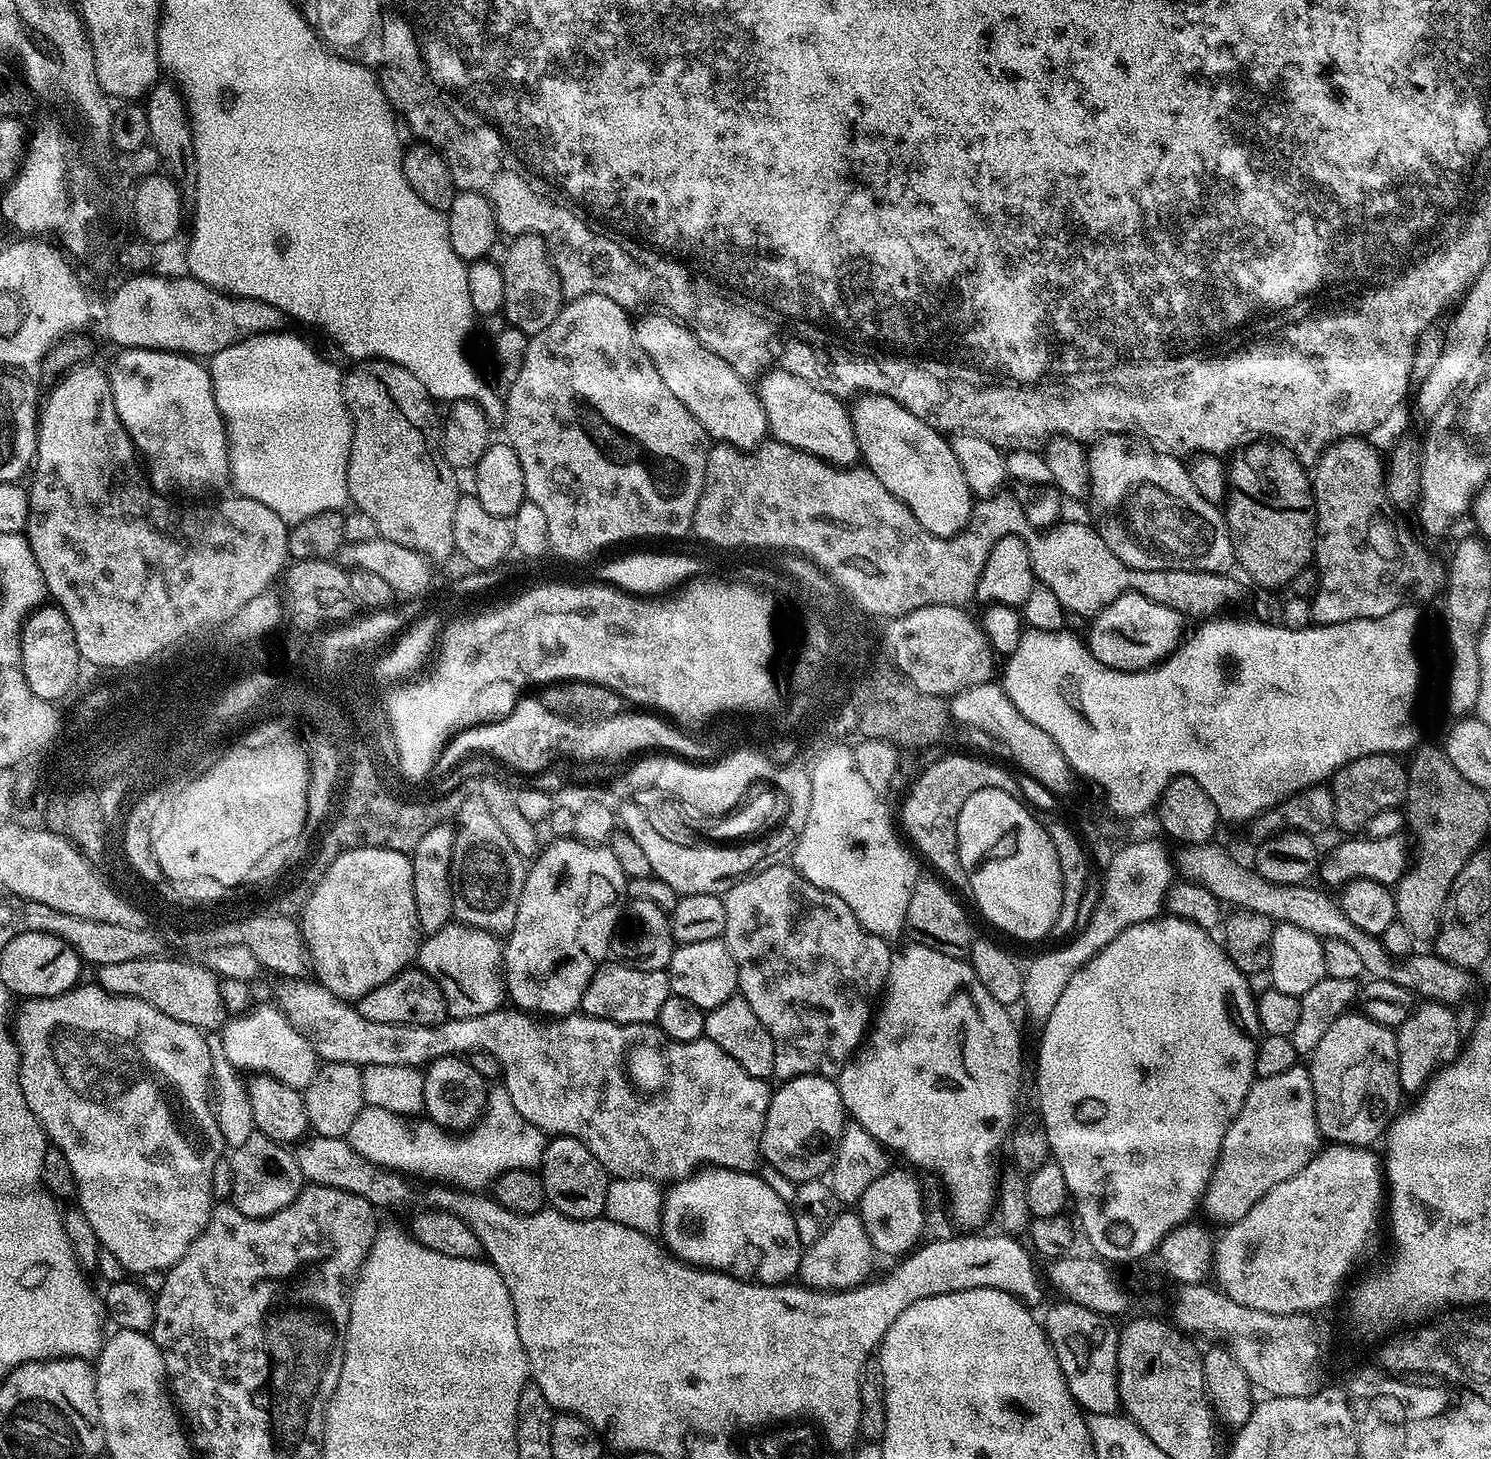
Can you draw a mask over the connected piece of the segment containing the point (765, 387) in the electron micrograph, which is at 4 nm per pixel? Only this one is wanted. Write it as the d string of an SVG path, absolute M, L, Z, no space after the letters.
M777 367L765 371L758 383L760 404L766 410L769 433L775 439L791 448L813 452L815 456L821 456L837 466L852 466L857 463L860 447L849 409L841 397L826 390L818 390L818 386L806 382L806 378L798 378Z

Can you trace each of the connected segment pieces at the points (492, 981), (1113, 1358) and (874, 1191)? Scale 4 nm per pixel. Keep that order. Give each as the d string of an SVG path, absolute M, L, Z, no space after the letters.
M449 922L442 930L423 937L415 963L421 972L425 972L427 976L434 978L434 982L438 982L438 990L442 990L446 998L449 1017L461 1020L474 1018L478 1014L490 1014L505 1003L504 948L501 941L491 932L481 928L471 928L468 924Z
M1060 1302L1061 1304L1056 1304L1052 1309L1049 1310L1045 1316L1042 1316L1042 1323L1044 1326L1044 1333L1048 1335L1048 1341L1050 1346L1054 1350L1054 1354L1058 1358L1058 1366L1062 1370L1062 1374L1066 1378L1066 1386L1070 1390L1070 1394L1076 1403L1080 1405L1081 1409L1088 1414L1110 1414L1111 1412L1116 1412L1120 1408L1120 1391L1116 1385L1116 1367L1118 1366L1118 1342L1120 1341L1120 1333L1118 1331L1117 1325L1109 1317L1102 1315L1100 1312L1095 1312L1094 1310L1086 1310L1086 1306L1078 1306L1077 1304L1069 1304L1067 1302Z
M896 1166L889 1167L878 1182L873 1182L862 1194L858 1205L858 1215L873 1249L884 1256L903 1257L921 1243L924 1232L926 1209L922 1202L922 1185L908 1172Z

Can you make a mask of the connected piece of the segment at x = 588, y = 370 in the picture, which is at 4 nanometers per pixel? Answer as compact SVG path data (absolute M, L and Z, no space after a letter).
M586 294L577 300L569 300L560 309L558 318L546 326L537 336L529 339L526 354L522 358L522 370L518 378L514 378L514 386L506 389L504 396L504 423L502 431L506 435L506 443L518 454L518 462L522 462L524 475L524 495L544 511L546 523L550 530L549 549L553 553L565 556L568 560L576 560L579 556L588 556L607 544L616 544L619 540L632 540L635 536L684 536L692 532L694 510L698 506L698 498L702 494L704 475L706 474L706 458L710 447L710 438L704 433L694 414L670 394L666 382L658 375L654 362L650 362L647 354L636 344L633 321L628 321L629 313L614 298L606 298L606 294Z

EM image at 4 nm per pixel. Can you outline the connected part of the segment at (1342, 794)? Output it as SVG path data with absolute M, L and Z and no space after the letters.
M1379 752L1373 756L1351 760L1332 773L1330 787L1337 829L1341 828L1344 834L1359 833L1376 814L1388 809L1399 809L1405 803L1408 794L1408 769L1396 760L1399 759L1395 755Z

